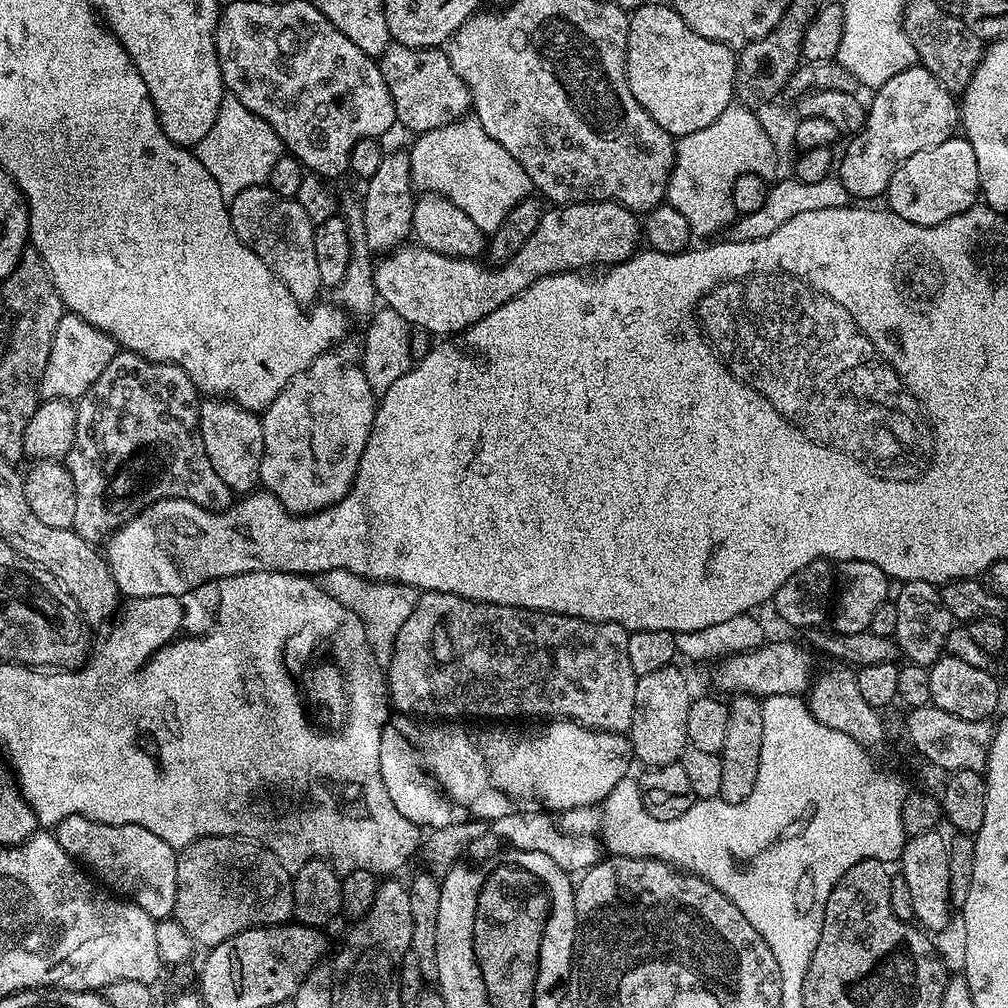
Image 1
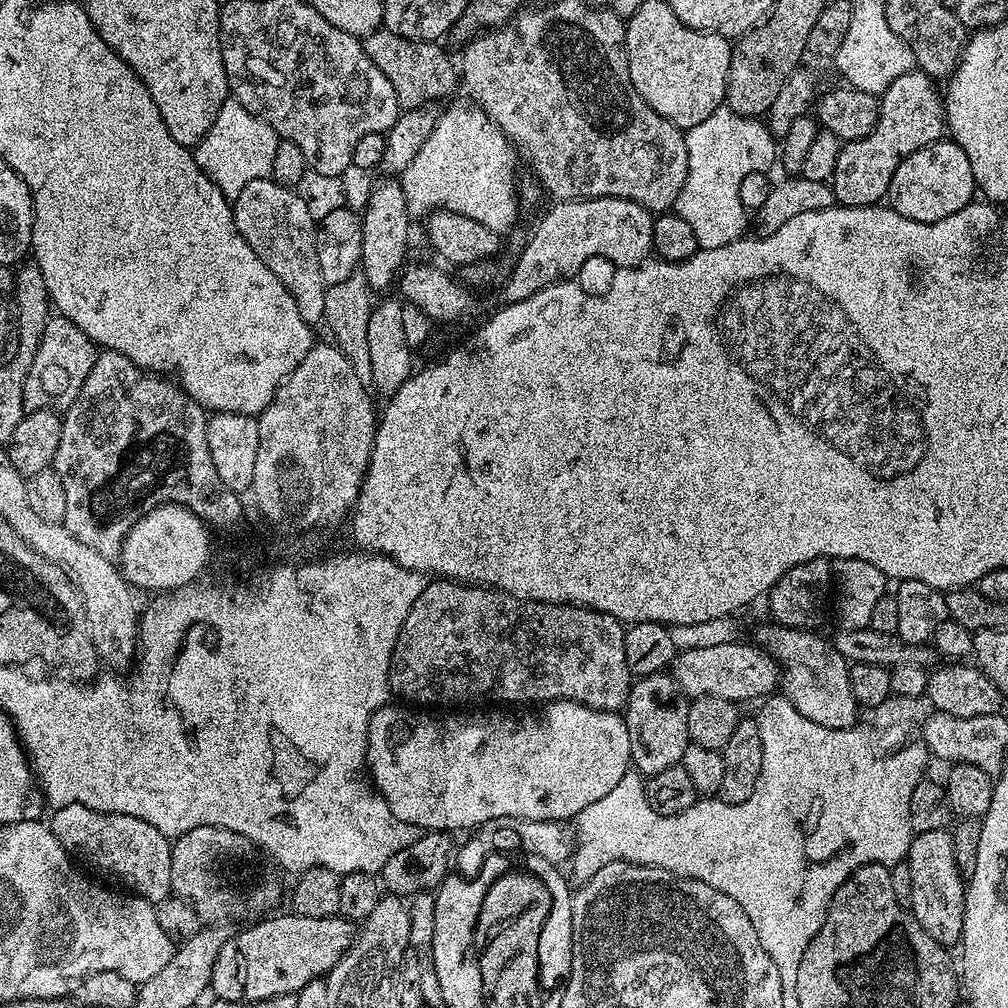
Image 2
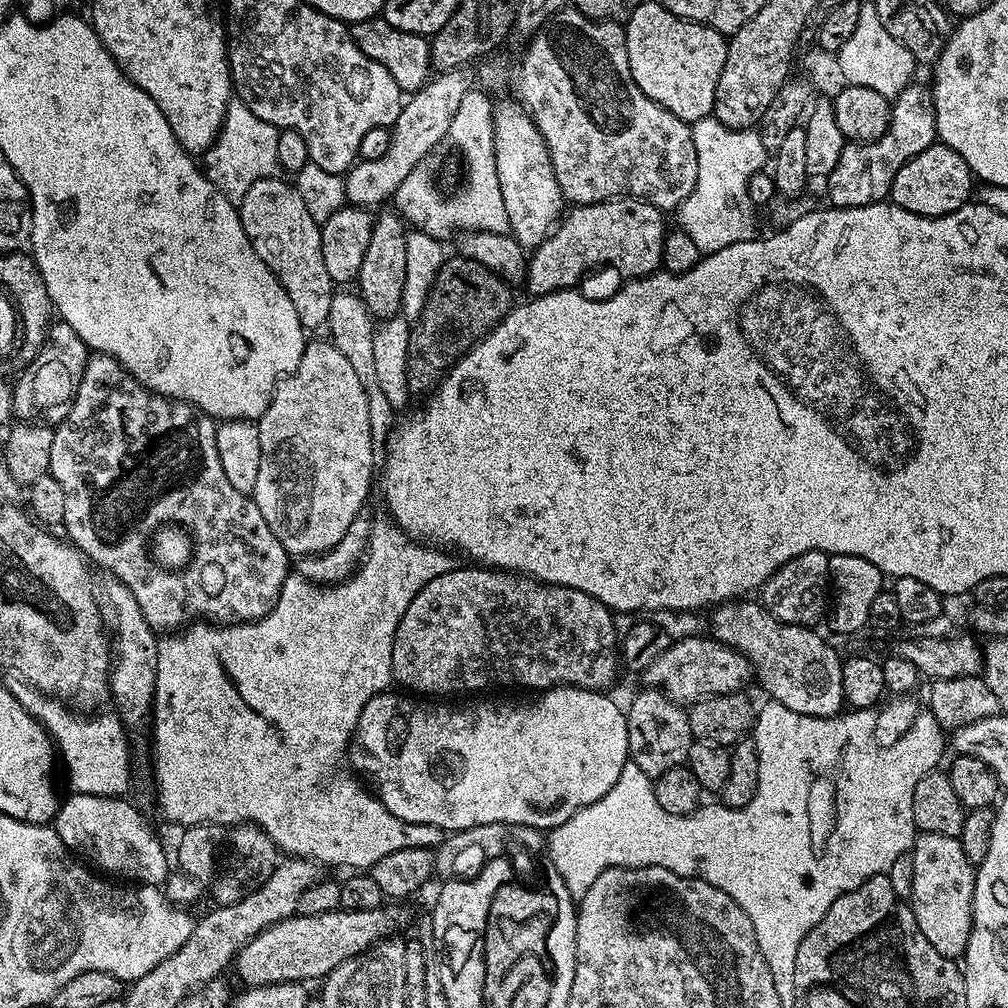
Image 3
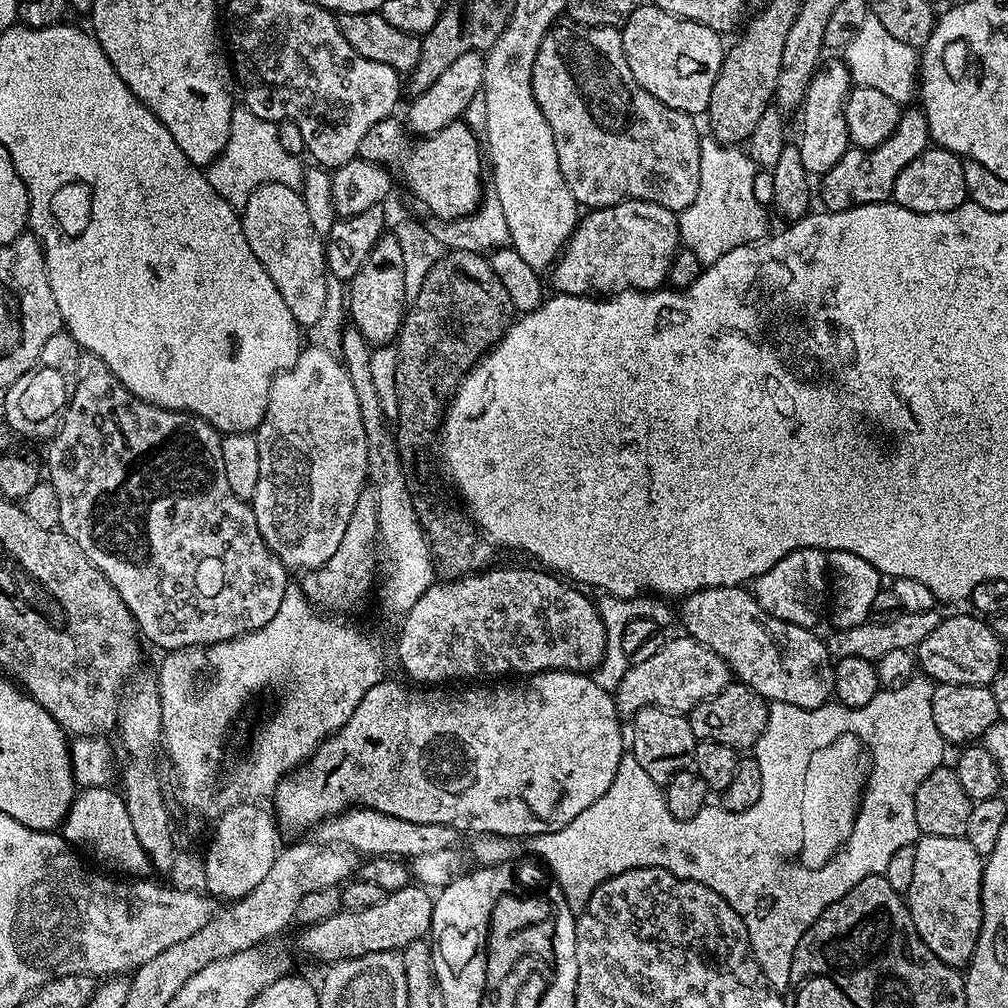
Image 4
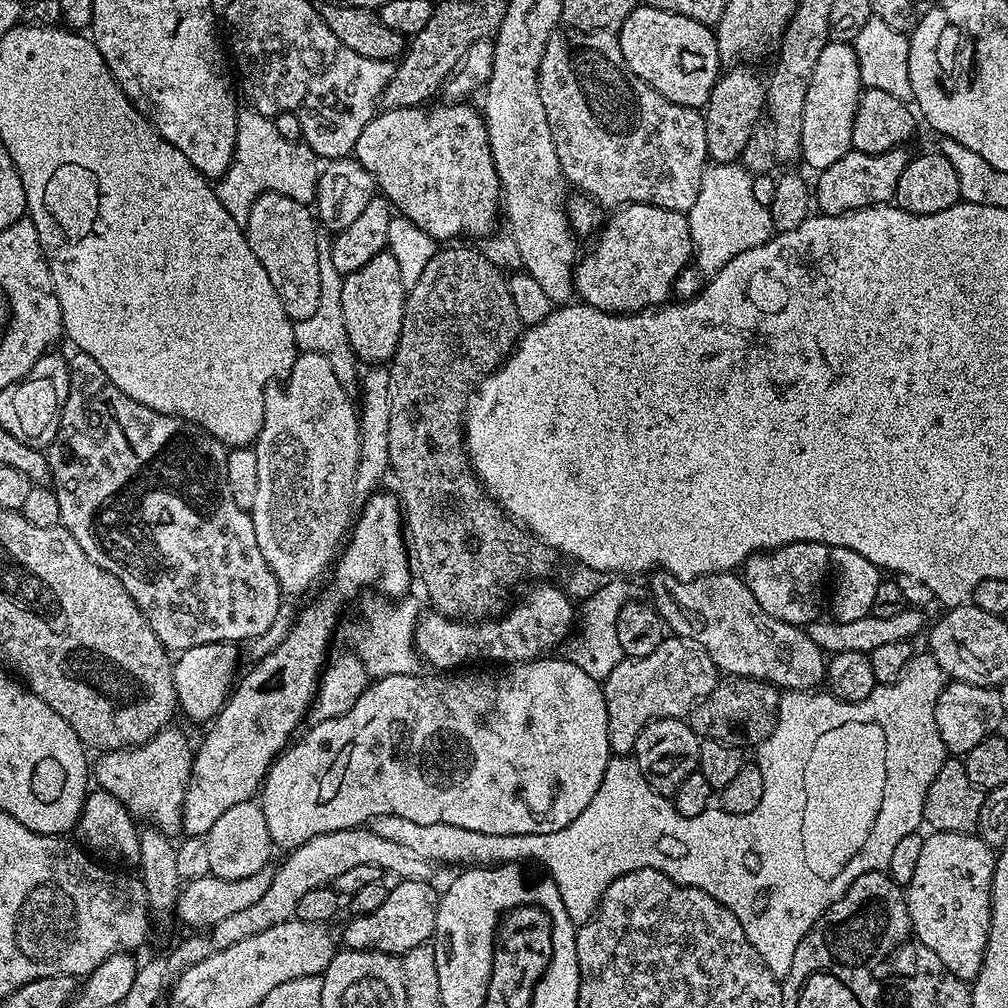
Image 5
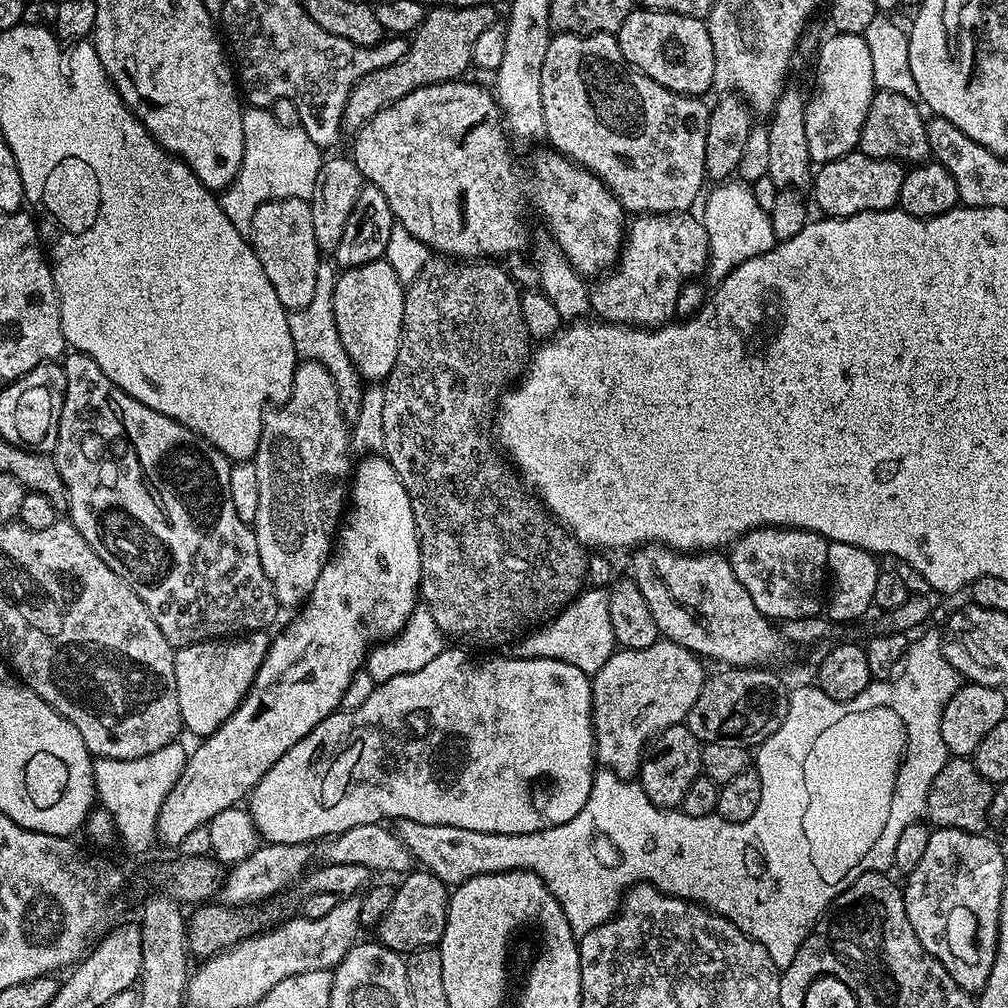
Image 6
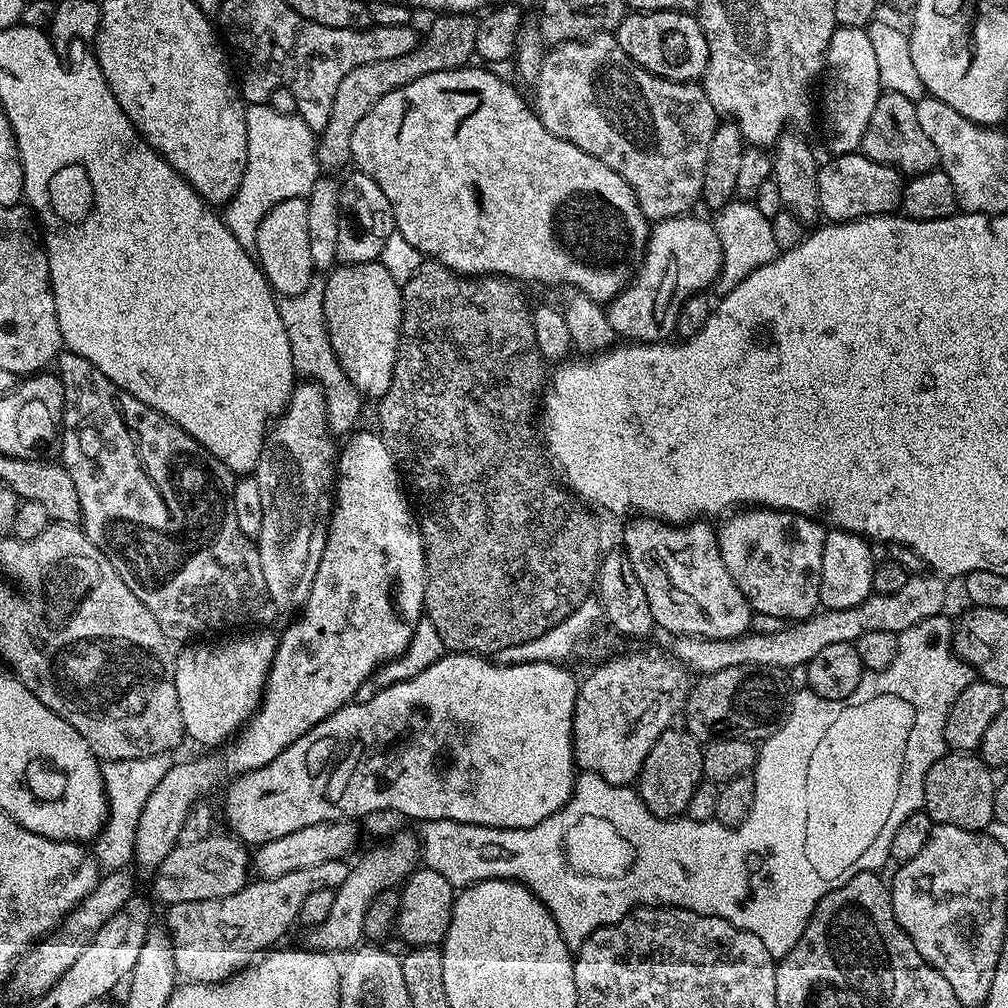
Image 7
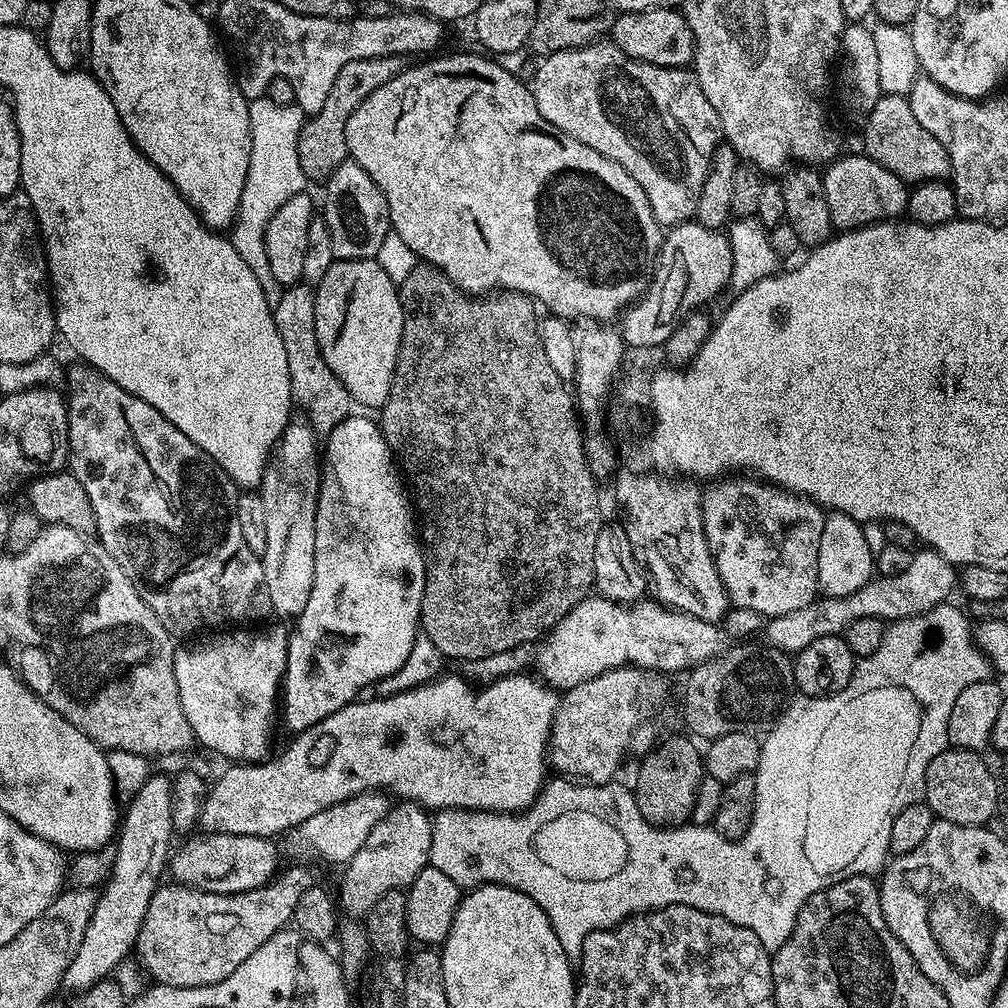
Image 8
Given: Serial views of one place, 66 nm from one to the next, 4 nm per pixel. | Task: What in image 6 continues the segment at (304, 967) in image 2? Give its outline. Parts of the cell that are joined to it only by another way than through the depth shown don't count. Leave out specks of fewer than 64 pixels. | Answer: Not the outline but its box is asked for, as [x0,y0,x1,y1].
[375,870,449,954]

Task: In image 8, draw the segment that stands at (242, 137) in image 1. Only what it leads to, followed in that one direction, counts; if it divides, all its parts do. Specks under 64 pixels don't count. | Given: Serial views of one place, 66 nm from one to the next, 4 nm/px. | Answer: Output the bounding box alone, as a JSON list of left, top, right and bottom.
[230,94,306,309]

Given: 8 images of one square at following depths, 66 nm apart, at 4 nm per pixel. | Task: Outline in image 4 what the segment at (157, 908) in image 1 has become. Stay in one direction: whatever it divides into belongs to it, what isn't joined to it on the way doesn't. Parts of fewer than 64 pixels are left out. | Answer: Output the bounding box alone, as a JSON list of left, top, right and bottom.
[62,786,153,878]

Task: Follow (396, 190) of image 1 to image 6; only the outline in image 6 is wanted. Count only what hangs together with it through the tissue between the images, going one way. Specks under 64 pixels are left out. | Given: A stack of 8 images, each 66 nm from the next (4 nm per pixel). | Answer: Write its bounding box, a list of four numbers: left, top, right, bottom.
[332,258,405,381]

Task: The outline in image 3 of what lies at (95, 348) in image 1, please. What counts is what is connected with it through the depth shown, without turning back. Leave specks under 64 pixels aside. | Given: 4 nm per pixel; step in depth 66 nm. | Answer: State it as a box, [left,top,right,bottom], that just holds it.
[12,323,90,426]

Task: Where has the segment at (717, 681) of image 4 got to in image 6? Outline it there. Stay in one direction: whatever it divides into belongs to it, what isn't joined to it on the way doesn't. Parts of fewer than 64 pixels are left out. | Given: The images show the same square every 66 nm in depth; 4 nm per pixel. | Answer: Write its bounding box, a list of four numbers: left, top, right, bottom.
[591,638,706,778]

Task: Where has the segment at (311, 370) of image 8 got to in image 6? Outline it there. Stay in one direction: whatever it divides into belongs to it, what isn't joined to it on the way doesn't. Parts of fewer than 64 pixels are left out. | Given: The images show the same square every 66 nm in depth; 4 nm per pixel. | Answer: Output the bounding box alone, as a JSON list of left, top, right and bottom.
[289,262,366,422]

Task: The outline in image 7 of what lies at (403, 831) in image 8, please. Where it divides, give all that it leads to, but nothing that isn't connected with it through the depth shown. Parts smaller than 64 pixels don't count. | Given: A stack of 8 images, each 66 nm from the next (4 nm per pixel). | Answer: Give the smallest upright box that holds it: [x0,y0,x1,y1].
[307,832,420,954]

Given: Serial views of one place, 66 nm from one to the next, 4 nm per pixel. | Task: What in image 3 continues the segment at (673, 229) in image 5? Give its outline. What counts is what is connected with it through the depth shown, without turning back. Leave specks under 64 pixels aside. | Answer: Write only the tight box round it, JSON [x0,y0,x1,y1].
[527,196,665,298]

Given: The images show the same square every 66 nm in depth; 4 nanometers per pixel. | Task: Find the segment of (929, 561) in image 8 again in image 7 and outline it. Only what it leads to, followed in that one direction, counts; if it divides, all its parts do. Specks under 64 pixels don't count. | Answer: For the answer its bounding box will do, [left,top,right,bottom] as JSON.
[736,575,947,670]

